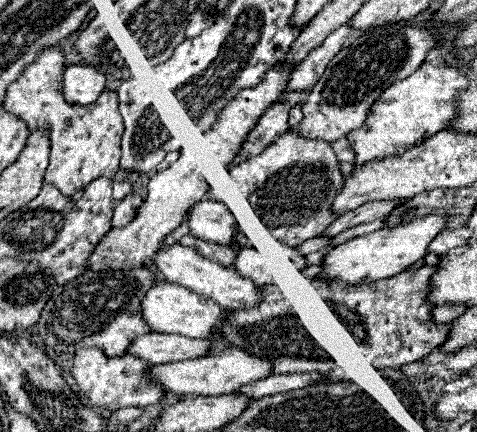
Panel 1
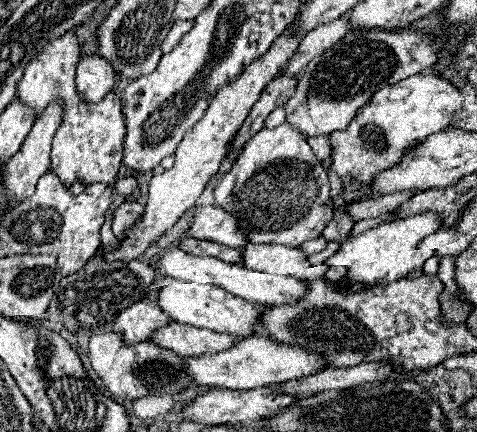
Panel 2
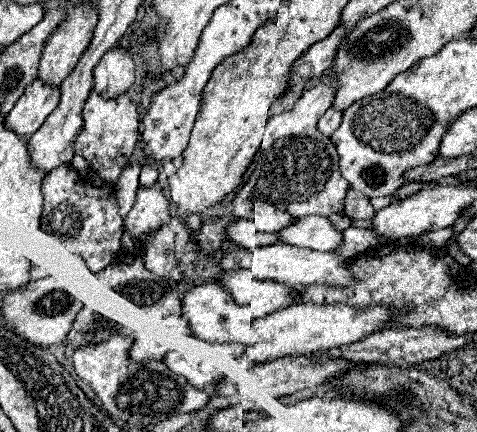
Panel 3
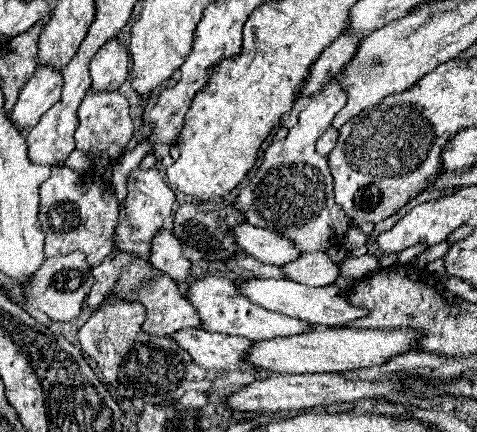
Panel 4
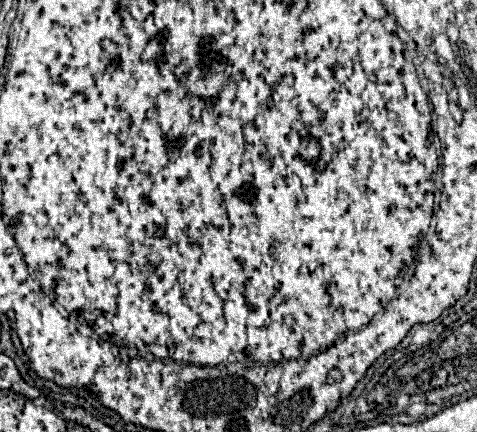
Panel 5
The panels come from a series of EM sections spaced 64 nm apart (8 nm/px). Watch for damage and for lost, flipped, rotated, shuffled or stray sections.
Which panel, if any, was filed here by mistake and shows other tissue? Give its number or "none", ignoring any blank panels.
5

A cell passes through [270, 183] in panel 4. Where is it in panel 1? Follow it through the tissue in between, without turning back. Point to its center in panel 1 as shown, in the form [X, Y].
[293, 185]

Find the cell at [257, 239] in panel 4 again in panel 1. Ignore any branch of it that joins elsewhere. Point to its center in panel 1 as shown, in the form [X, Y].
[209, 220]

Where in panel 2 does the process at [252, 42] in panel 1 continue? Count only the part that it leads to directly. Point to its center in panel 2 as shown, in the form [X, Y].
[241, 23]

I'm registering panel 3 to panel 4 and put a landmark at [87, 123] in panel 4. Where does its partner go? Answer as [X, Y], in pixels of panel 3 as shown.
[92, 124]

